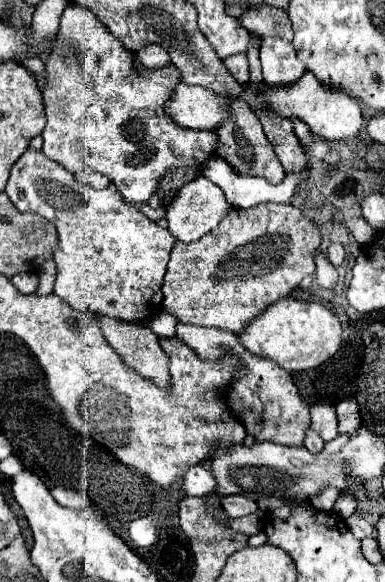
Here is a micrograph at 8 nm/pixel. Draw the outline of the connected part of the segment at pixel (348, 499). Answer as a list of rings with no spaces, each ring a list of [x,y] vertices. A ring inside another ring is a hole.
[[[342,494],[334,504],[334,512],[340,518],[350,518],[356,512],[356,496],[354,494]]]

